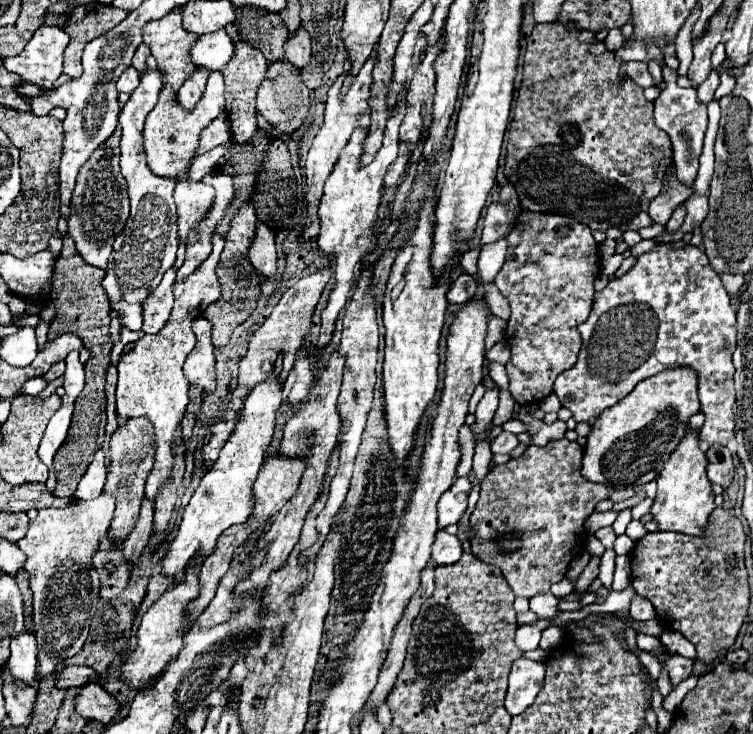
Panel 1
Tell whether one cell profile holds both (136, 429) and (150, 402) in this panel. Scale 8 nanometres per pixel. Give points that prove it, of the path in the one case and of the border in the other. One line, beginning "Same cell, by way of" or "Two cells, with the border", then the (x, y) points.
Two cells, with the border (120, 422), (135, 419), (135, 417), (145, 417), (149, 419), (149, 423), (153, 424), (155, 462), (145, 485), (145, 497)

